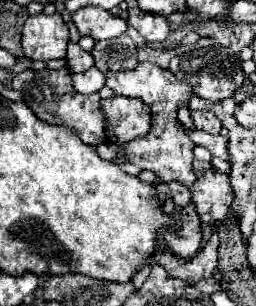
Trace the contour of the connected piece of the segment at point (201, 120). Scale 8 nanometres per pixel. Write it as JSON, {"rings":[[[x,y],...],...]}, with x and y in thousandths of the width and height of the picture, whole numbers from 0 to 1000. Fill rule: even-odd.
{"rings":[[[750,363],[750,389],[758,389],[758,408],[789,428],[813,428],[828,441],[852,441],[859,435],[859,395],[844,389],[844,376],[828,363]]]}

